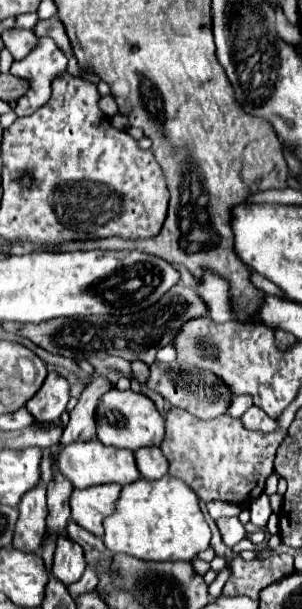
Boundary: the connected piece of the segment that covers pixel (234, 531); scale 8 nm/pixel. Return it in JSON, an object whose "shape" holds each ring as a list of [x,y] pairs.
{"shape":[[[222,517],[222,519],[216,521],[216,525],[218,525],[220,533],[222,533],[222,541],[228,547],[234,547],[246,535],[244,525],[238,521],[238,517]]]}

